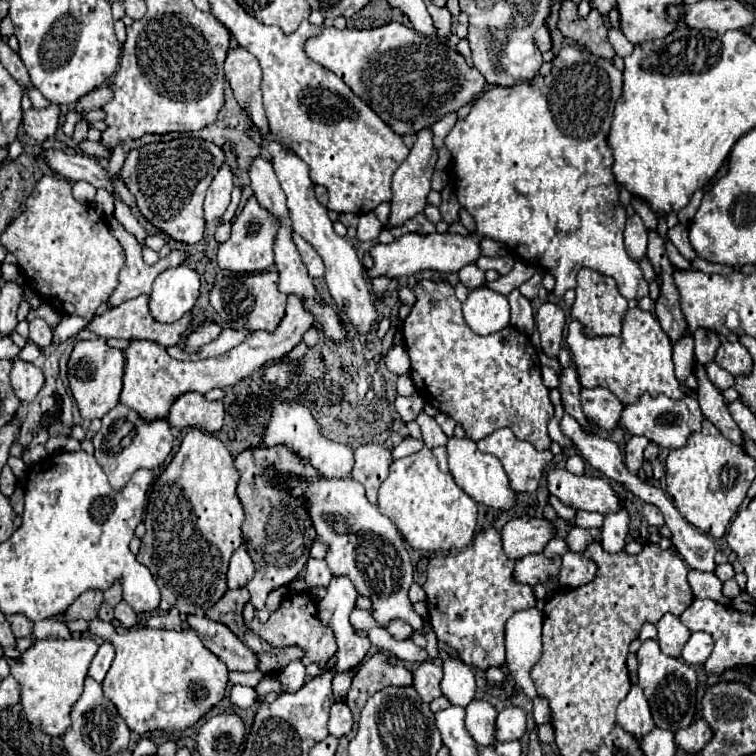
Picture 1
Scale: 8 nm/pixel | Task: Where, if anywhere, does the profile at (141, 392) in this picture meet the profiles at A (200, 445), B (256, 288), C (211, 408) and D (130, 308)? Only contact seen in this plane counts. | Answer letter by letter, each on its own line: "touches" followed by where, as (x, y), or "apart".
A: apart
B: touches (278, 324)
C: touches (180, 395)
D: touches (150, 340)

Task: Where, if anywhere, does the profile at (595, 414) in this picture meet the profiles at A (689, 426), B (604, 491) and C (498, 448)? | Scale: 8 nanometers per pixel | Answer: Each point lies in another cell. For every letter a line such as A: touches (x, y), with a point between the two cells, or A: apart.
A: touches (620, 414)
B: apart
C: apart

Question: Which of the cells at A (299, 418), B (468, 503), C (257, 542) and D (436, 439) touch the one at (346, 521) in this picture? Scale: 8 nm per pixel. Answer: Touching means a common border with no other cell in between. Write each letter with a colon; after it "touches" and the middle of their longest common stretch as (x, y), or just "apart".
A: touches (335, 478)
B: touches (391, 521)
C: touches (305, 498)
D: apart

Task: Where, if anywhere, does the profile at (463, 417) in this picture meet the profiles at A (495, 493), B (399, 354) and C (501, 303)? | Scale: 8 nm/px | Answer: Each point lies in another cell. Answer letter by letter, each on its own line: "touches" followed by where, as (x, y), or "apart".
A: touches (470, 439)
B: touches (408, 355)
C: touches (472, 329)

